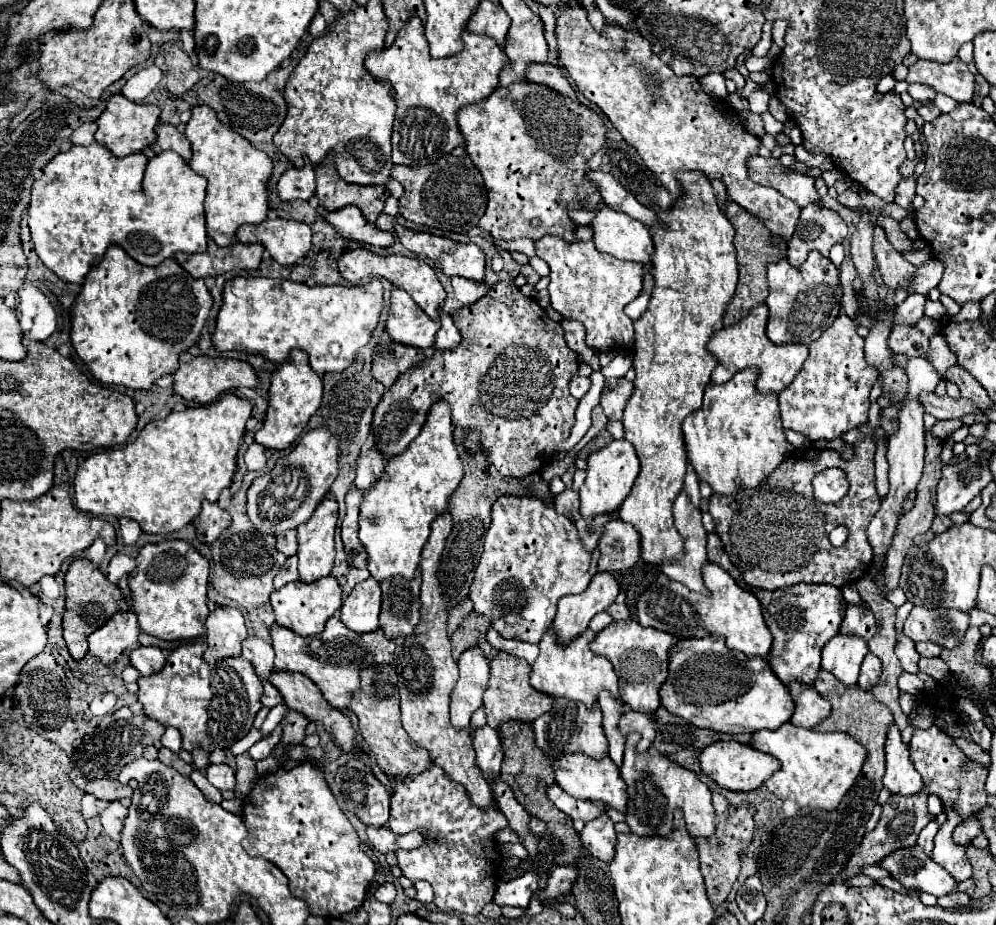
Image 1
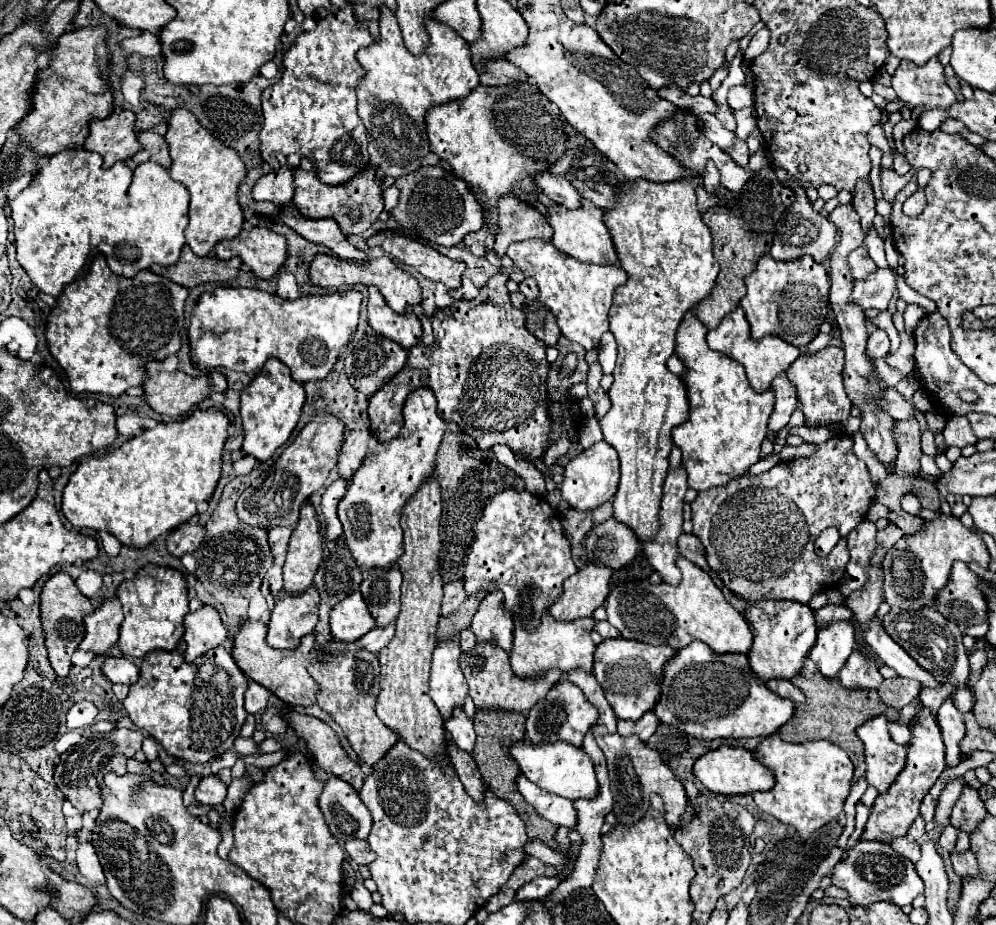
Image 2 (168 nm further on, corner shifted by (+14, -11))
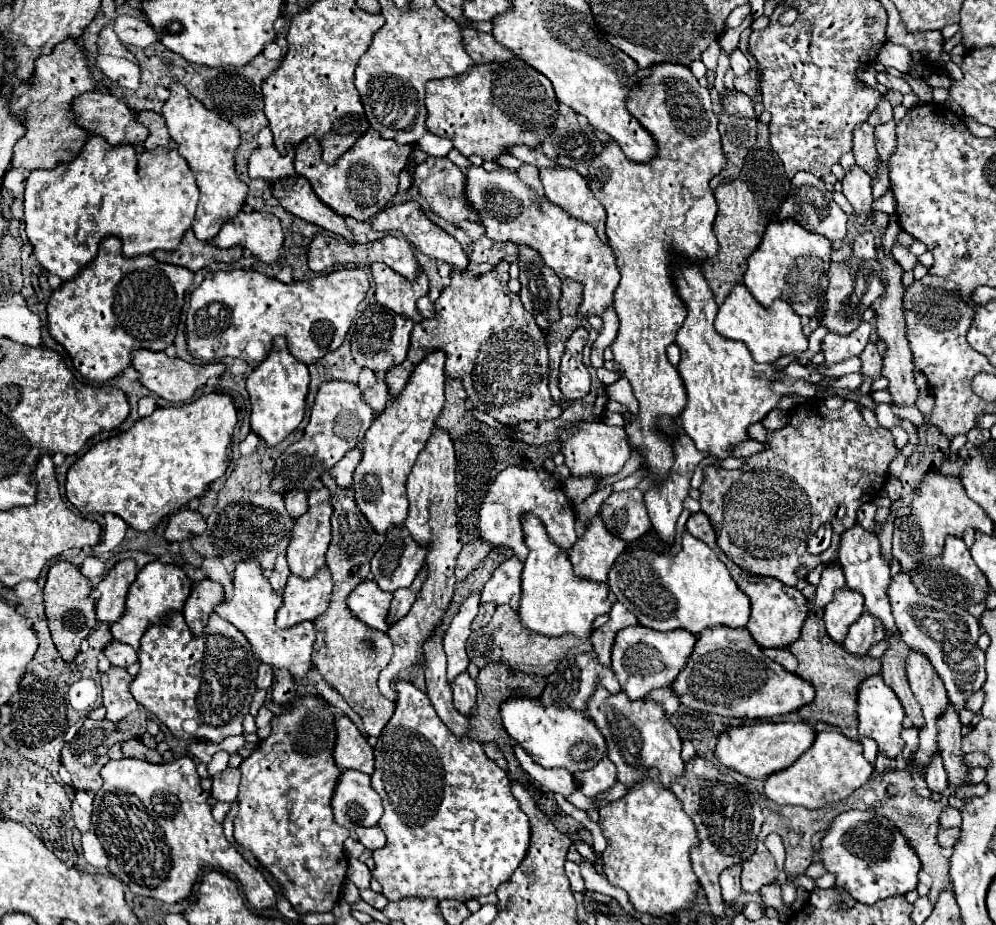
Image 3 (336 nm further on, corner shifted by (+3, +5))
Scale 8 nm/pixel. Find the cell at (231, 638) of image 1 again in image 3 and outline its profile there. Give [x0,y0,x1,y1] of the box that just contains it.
[183,578,225,636]

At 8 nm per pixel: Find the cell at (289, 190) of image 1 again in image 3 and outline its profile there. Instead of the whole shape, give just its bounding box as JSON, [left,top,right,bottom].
[249,146,295,182]

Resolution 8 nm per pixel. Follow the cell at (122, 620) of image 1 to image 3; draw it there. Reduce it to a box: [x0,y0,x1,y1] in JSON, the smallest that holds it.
[95,558,137,624]

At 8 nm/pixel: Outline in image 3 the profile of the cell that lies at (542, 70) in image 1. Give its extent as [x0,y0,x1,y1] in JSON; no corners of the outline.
[461,26,513,64]

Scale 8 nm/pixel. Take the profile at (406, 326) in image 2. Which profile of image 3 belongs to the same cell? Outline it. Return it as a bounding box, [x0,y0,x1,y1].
[371,262,429,320]

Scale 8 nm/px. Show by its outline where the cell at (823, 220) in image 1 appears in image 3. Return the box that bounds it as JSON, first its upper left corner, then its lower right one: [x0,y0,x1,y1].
[781,172,847,242]

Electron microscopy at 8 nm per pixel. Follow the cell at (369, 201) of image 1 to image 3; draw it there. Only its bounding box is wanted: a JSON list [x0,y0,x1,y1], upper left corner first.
[295,128,411,222]

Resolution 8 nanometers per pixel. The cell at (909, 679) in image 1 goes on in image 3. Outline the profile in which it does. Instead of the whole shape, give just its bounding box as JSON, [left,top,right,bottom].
[843,612,885,654]

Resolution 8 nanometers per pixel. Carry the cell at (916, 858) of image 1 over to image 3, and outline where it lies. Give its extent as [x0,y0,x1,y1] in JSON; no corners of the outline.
[817,810,921,904]

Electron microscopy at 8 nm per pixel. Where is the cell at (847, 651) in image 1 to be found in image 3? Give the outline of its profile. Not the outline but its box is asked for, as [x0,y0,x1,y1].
[825,588,863,644]

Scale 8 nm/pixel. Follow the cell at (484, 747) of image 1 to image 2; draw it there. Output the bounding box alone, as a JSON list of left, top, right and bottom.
[444,708,476,754]

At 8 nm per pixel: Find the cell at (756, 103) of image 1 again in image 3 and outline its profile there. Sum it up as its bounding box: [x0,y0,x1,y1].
[729,48,751,76]

